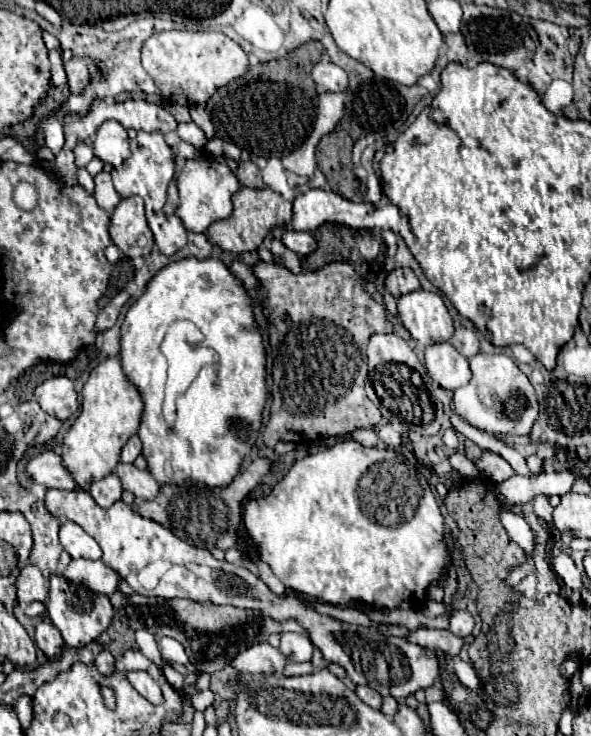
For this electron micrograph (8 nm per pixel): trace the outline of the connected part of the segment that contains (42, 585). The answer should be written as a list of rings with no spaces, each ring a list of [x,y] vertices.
[[[24,565],[16,579],[16,591],[20,605],[28,605],[32,601],[44,603],[48,597],[48,579],[36,565]]]

